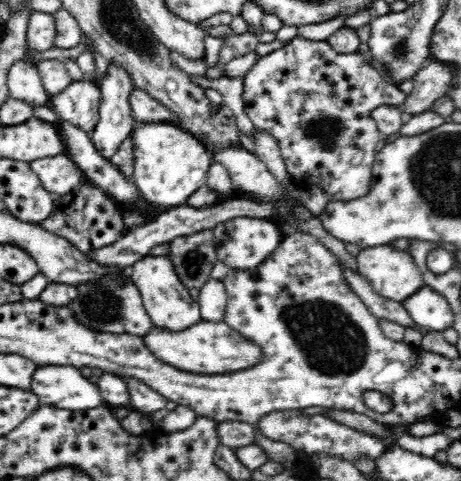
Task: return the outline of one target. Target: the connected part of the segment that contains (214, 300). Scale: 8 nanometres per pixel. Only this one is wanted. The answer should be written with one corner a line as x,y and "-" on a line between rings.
208,279
202,286
197,303
201,312
201,318
206,322
222,322
228,293
222,281

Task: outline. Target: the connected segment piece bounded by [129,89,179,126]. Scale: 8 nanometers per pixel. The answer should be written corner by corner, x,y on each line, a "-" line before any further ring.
134,89
131,92
129,103
136,121
146,123
164,121
179,126
178,117
170,112
161,102
152,98
146,91

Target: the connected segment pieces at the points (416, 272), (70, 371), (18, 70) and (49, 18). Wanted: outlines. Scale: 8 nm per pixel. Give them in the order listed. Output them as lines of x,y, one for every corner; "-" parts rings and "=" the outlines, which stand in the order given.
390,245
361,249
357,255
357,270
369,280
372,289
386,299
402,302
425,286
422,271
407,251
=
37,366
33,374
31,390
40,399
42,405
67,411
87,411
105,404
99,393
98,385
90,382
75,366
=
23,60
14,62
8,78
9,96
32,106
51,105
51,95
44,89
40,74
34,64
=
33,10
28,26
27,47
46,51
55,47
57,31
52,14

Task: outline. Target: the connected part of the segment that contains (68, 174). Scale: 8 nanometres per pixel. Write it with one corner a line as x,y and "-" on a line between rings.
67,154
34,159
30,166
38,175
43,187
54,197
68,194
84,182
77,164

